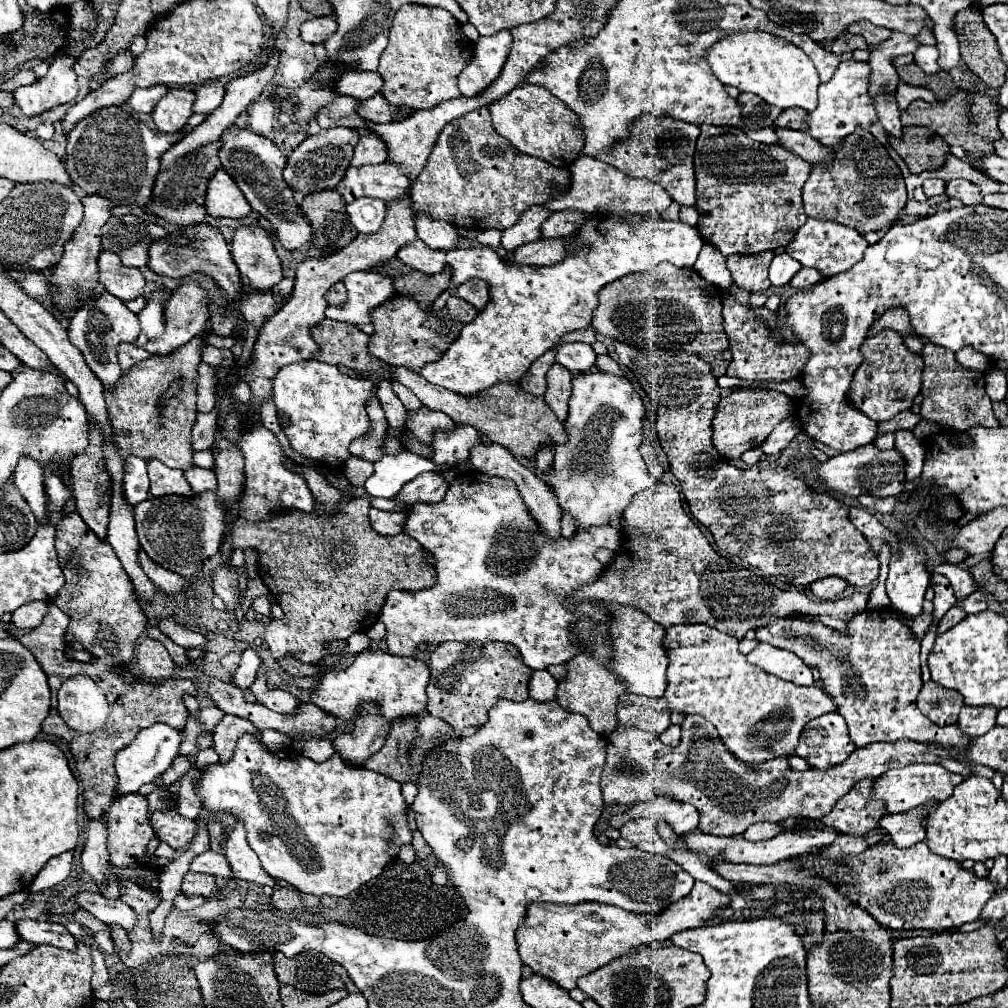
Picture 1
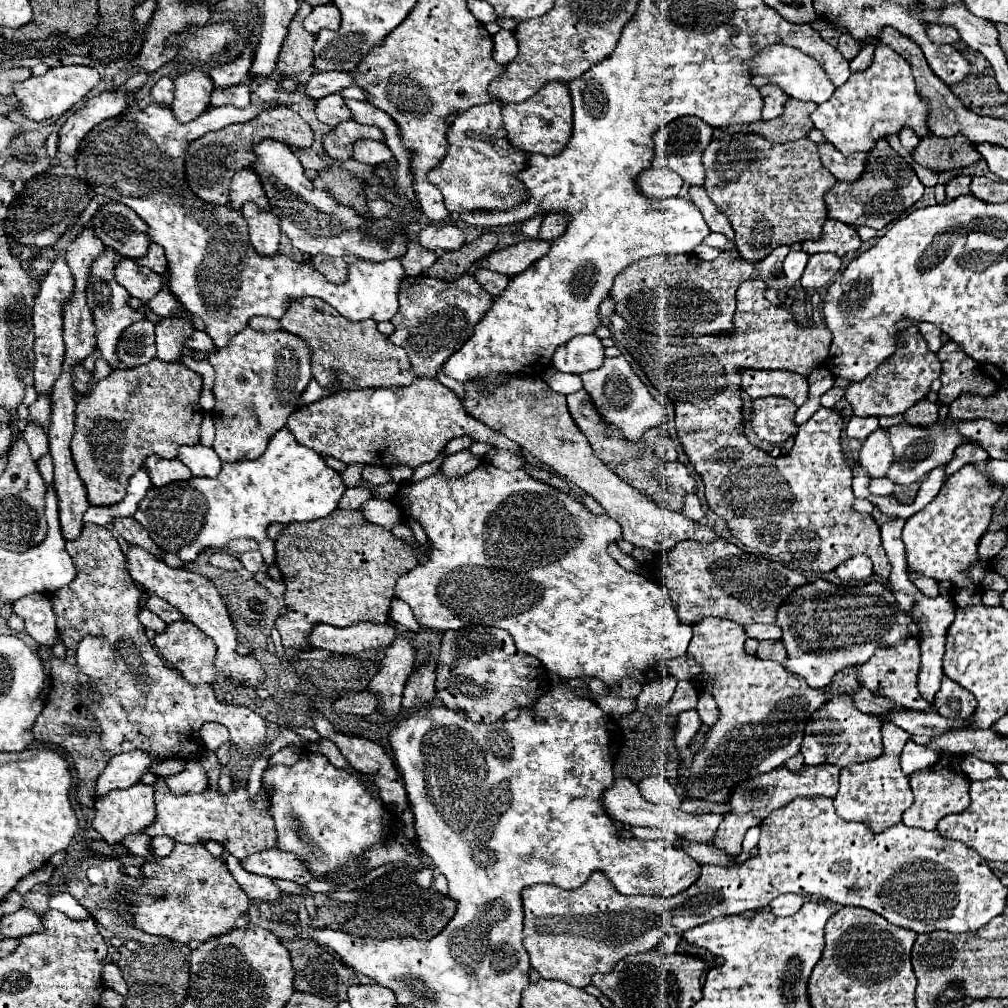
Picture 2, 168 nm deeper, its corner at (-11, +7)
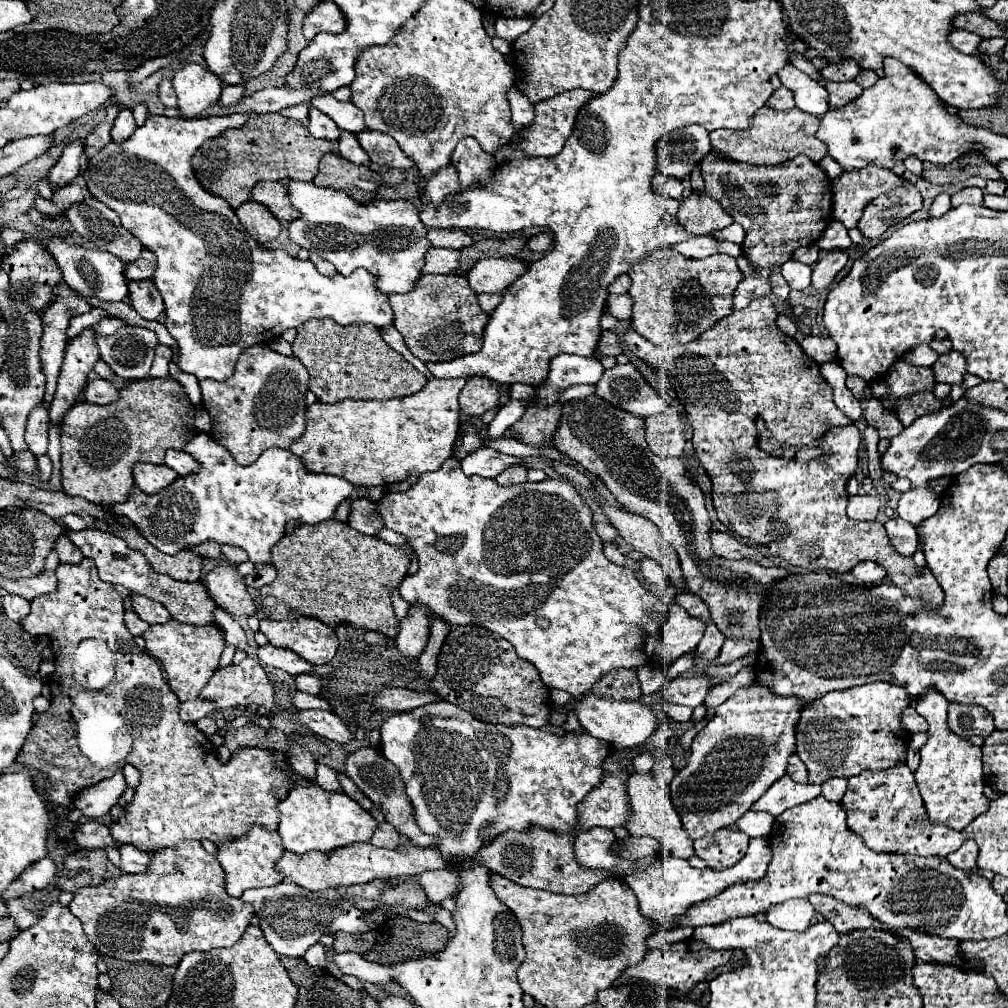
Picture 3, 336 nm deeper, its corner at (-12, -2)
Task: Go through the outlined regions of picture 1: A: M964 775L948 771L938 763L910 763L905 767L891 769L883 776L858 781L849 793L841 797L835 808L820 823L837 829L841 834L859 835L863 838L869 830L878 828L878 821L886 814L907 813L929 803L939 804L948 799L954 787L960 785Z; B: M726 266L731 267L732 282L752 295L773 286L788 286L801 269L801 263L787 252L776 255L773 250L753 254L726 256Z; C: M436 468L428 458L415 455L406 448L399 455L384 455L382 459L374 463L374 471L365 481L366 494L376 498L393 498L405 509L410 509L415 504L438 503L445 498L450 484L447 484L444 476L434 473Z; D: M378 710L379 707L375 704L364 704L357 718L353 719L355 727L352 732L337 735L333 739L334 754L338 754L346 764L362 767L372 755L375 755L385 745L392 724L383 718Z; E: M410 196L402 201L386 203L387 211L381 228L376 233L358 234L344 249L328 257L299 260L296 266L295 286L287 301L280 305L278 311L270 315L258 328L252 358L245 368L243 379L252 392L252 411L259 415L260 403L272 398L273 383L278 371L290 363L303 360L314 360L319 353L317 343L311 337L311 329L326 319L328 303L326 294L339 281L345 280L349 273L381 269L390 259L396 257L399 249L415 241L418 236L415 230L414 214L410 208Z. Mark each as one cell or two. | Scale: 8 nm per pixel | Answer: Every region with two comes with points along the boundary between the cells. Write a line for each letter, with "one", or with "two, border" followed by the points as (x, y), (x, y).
A: two, border (875, 778), (870, 787), (869, 797), (872, 800), (880, 801), (886, 813)
B: two, border (775, 254), (767, 269), (767, 276), (772, 284)
C: two, border (433, 472), (430, 470), (420, 472), (409, 480), (394, 497)
D: one
E: one

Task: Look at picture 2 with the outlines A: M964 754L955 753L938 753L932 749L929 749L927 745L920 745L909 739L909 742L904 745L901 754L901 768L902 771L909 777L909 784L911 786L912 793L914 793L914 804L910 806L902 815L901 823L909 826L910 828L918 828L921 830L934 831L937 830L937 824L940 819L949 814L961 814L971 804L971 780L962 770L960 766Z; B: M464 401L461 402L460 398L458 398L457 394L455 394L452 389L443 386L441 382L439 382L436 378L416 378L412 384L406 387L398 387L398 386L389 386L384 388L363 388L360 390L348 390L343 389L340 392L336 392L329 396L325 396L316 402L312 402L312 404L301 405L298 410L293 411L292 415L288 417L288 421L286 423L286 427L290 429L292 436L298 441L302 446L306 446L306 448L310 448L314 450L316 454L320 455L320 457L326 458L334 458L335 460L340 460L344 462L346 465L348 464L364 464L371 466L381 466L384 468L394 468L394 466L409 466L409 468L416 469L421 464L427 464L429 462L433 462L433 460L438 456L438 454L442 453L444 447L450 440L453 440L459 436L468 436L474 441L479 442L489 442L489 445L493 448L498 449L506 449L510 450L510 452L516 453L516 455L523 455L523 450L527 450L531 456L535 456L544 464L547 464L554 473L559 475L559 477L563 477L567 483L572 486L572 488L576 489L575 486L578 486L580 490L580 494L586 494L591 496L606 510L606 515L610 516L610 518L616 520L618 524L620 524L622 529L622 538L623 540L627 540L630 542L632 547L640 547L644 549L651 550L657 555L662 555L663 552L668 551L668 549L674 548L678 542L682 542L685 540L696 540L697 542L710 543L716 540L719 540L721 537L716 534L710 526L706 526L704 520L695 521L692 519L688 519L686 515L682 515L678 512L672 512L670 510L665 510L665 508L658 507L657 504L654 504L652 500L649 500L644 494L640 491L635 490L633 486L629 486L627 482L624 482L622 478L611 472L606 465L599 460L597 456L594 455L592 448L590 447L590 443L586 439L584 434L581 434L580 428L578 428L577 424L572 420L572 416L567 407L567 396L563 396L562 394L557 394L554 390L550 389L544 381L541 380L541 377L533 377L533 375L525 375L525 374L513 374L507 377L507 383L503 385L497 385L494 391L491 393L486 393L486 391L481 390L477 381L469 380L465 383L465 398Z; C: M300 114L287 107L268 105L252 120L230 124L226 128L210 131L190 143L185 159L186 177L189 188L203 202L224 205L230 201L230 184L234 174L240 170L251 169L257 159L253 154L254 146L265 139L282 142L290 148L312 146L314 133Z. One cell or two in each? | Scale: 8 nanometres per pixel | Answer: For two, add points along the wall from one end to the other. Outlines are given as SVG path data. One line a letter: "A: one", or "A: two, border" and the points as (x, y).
A: two, border (939, 755), (933, 764), (916, 769), (909, 775)
B: two, border (463, 402), (463, 408), (468, 413), (491, 429), (502, 433), (523, 449)
C: one

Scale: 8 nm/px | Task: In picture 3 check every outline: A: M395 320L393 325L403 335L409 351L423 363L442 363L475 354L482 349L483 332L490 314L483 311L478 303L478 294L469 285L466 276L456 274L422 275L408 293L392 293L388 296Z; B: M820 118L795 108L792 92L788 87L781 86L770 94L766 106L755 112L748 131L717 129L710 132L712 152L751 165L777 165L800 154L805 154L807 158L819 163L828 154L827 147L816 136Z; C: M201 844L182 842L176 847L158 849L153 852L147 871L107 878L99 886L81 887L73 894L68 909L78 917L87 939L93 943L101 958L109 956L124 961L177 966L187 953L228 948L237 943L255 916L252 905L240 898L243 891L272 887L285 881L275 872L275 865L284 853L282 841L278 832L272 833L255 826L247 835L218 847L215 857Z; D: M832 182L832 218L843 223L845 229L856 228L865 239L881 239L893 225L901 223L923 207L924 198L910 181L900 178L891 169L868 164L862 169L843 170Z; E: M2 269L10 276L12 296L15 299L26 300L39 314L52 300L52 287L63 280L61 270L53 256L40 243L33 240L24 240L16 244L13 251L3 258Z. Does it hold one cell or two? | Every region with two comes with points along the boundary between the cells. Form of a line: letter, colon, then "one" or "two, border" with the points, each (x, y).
A: one
B: two, border (766, 106), (776, 109), (794, 108)
C: two, border (216, 856), (216, 860), (223, 872), (226, 891), (232, 896), (239, 898)
D: two, border (903, 179), (886, 193), (881, 193), (873, 198), (861, 210), (856, 227)
E: one

